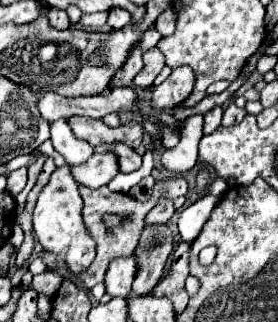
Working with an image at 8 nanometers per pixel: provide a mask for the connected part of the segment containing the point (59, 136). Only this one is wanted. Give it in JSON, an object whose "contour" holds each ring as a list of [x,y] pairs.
{"contour":[[[57,120],[51,124],[51,142],[55,150],[65,156],[65,160],[75,166],[85,162],[89,156],[93,156],[93,146],[79,140],[75,134],[71,134],[67,120]]]}

